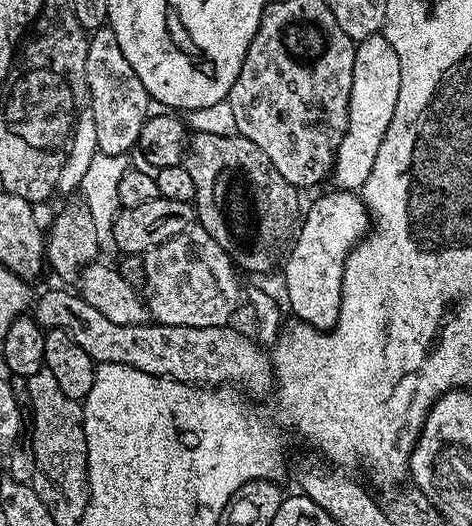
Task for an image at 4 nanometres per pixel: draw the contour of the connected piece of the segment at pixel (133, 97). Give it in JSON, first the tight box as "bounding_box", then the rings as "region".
{"bounding_box":[85,30,150,156],"region":[[[94,30],[88,35],[88,40],[85,89],[87,106],[95,120],[95,133],[99,140],[97,149],[109,156],[128,155],[129,149],[132,151],[137,145],[146,118],[150,117],[149,92],[143,88],[143,80],[135,76],[135,68],[127,64],[127,56],[123,56],[123,48],[119,48],[119,40],[113,30]]]}

